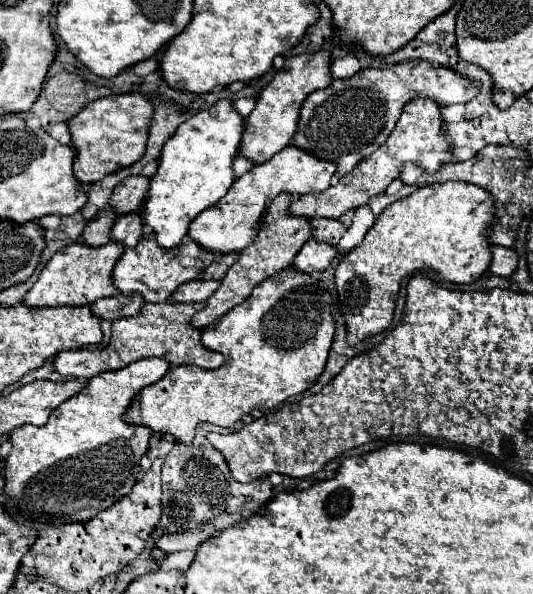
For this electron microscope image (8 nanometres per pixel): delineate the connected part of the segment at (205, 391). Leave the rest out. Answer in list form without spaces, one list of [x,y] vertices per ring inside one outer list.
[[[295,268],[279,270],[275,276],[267,278],[261,286],[253,290],[253,294],[233,310],[229,310],[221,320],[209,324],[203,330],[203,344],[209,350],[217,350],[227,356],[227,362],[217,370],[201,370],[193,366],[171,366],[169,372],[155,384],[145,386],[137,404],[129,408],[125,420],[129,424],[145,424],[153,432],[169,432],[179,442],[191,444],[197,424],[203,420],[217,420],[217,426],[233,426],[241,420],[241,416],[249,414],[255,408],[271,410],[279,406],[289,396],[297,396],[311,388],[321,372],[325,370],[327,356],[335,336],[335,320],[333,320],[333,296],[321,288],[321,282],[311,274],[299,272]]]

